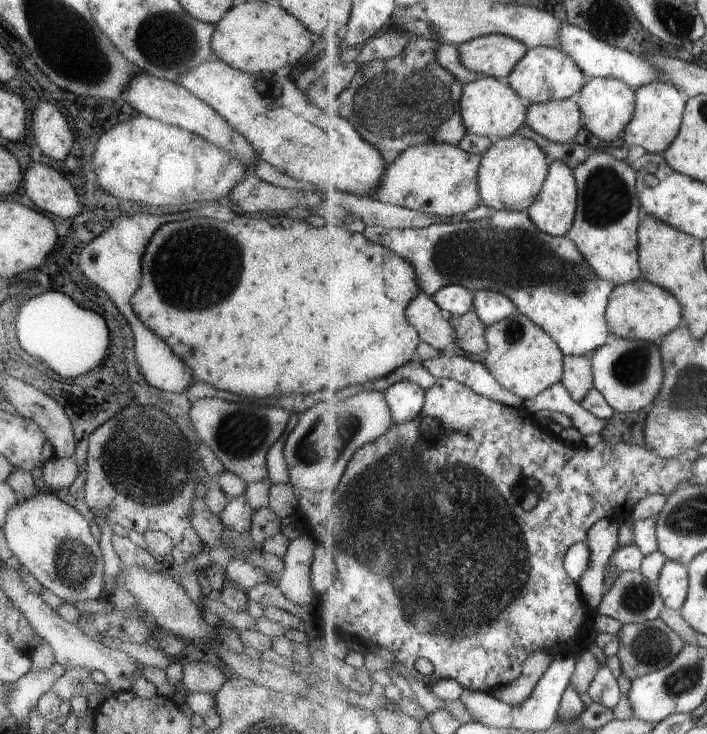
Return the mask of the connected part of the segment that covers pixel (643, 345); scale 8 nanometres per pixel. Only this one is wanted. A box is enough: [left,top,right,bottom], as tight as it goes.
[593,336,666,412]

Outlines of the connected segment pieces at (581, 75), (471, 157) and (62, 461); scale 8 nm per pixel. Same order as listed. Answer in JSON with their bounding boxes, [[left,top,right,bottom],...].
[[508,47,589,104],[374,142,483,218],[41,454,79,492]]

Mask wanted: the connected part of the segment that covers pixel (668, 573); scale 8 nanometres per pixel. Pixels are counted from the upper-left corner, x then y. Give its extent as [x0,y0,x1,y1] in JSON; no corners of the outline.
[659,559,691,611]

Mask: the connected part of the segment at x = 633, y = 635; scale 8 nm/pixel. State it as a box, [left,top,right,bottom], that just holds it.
[618,617,688,682]

